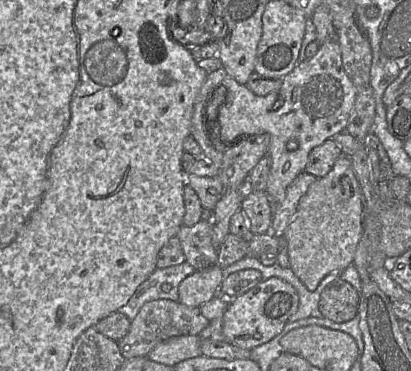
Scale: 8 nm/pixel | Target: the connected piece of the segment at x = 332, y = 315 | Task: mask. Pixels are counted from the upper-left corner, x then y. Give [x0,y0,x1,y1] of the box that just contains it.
[319,278,360,323]

